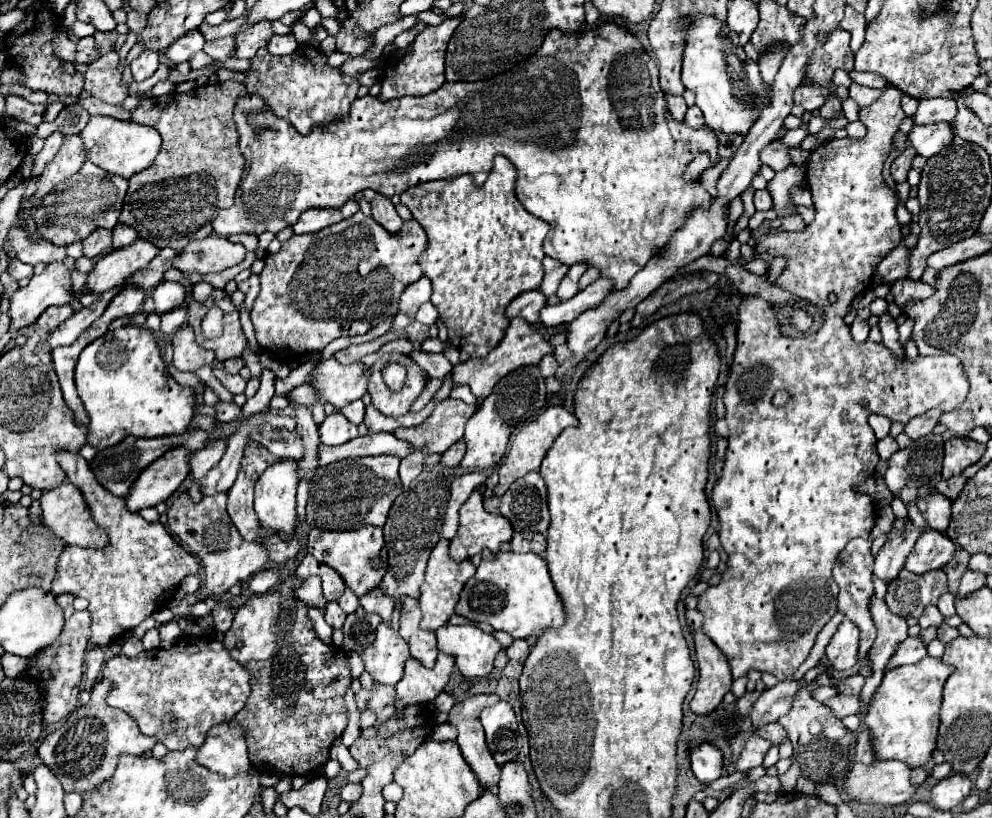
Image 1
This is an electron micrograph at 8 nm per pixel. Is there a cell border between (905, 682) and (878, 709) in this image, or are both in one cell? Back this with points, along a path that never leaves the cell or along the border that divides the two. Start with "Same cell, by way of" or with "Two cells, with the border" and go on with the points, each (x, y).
Same cell, by way of (890, 699)

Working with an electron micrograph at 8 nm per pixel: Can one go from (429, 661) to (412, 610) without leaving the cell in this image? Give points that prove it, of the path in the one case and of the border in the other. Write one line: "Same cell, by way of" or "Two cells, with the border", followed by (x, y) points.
Same cell, by way of (421, 646)

